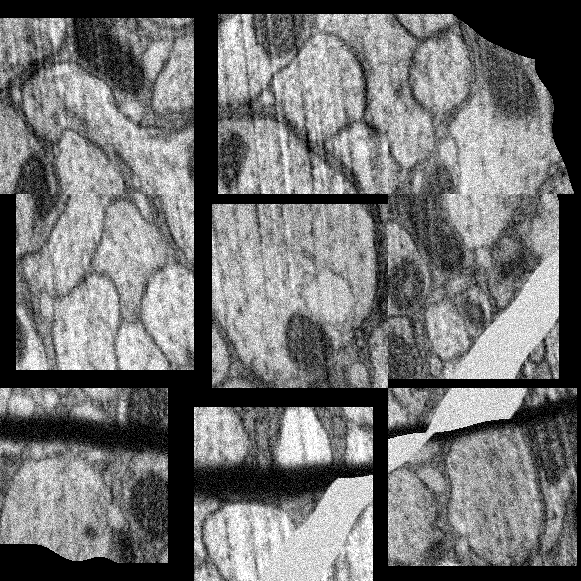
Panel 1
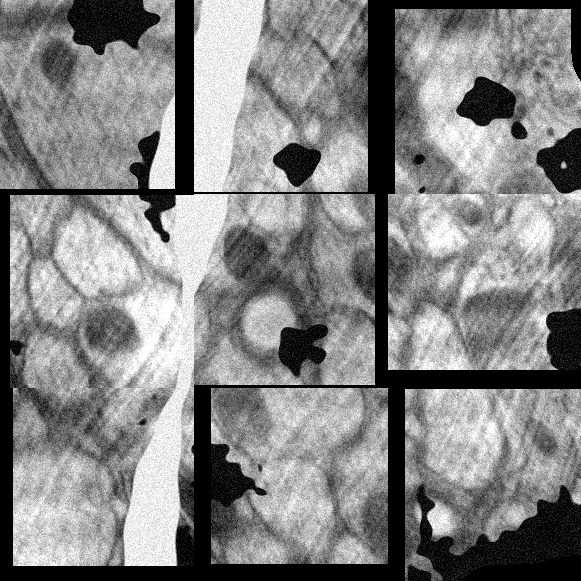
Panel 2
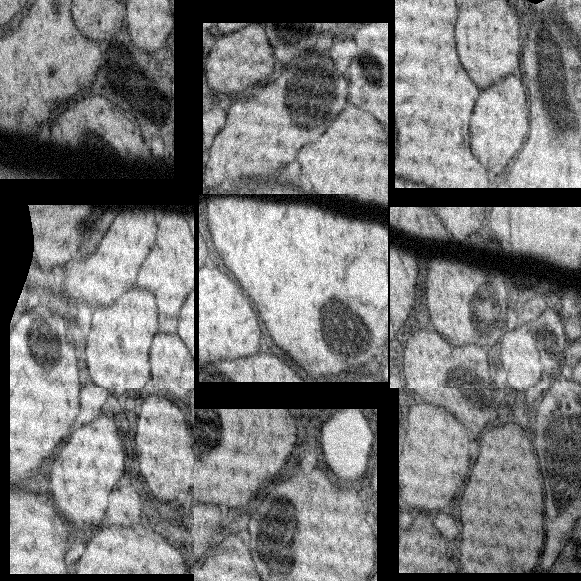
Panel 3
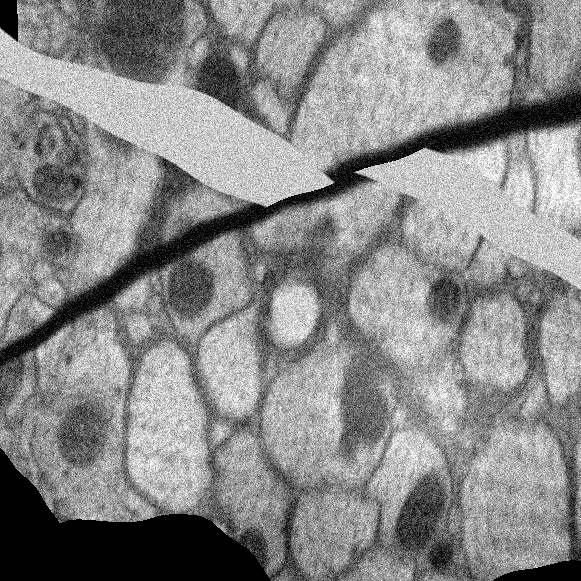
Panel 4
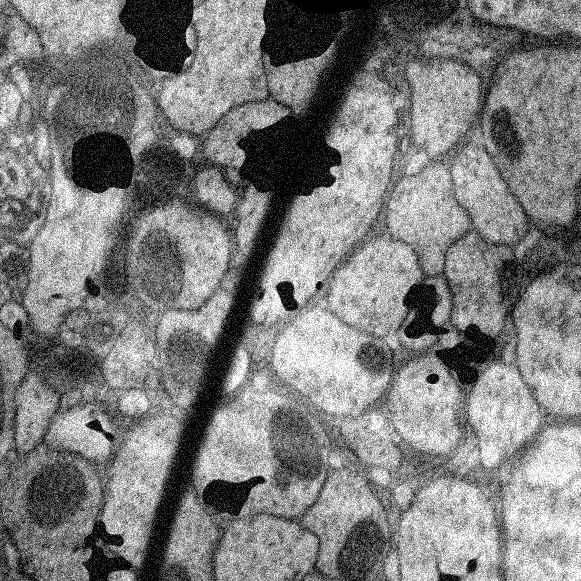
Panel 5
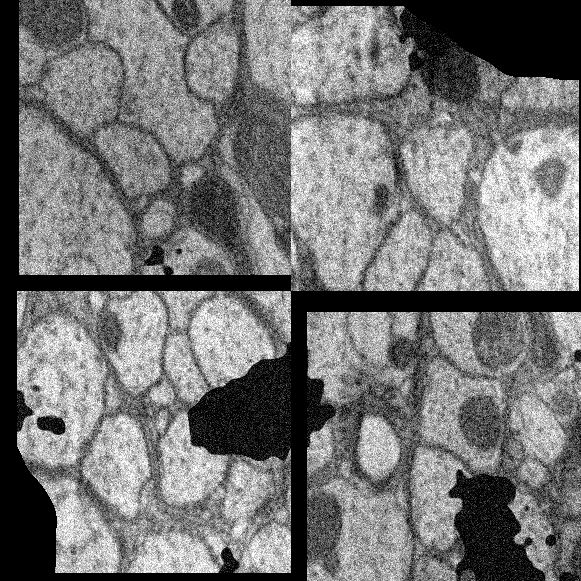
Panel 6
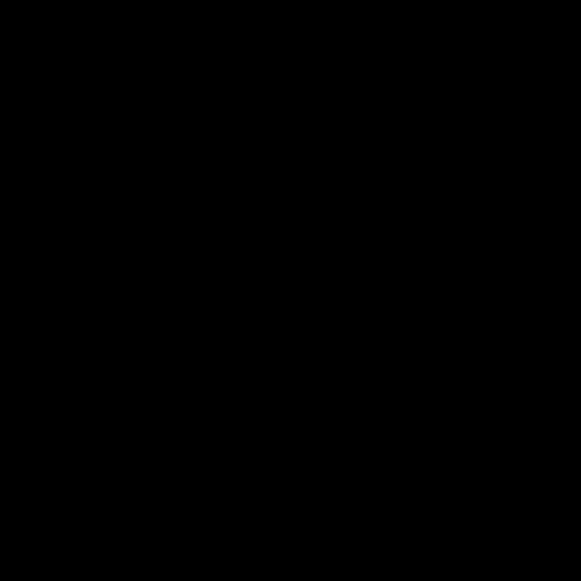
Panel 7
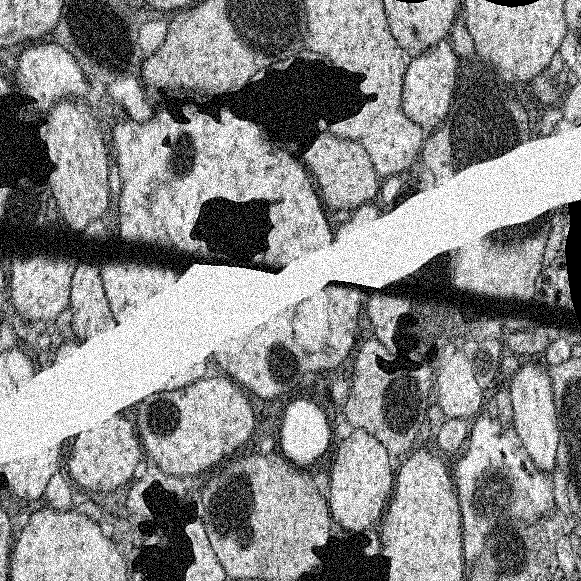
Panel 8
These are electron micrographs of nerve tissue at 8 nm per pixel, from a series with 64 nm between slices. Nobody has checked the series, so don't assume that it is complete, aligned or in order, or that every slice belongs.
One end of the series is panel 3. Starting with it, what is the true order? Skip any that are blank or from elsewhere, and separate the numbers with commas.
3, 1, 2, 8, 4, 5, 6

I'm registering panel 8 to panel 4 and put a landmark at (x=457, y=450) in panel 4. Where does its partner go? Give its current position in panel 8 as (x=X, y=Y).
(x=131, y=532)

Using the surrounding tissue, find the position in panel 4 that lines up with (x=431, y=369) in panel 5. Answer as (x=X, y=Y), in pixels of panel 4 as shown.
(x=501, y=298)

